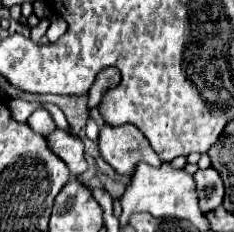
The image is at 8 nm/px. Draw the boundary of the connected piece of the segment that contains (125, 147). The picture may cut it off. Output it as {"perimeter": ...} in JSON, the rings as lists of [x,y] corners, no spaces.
{"perimeter":[[[133,125],[103,127],[99,133],[101,157],[119,173],[131,175],[139,161],[159,167],[161,159],[153,151],[149,139]]]}

